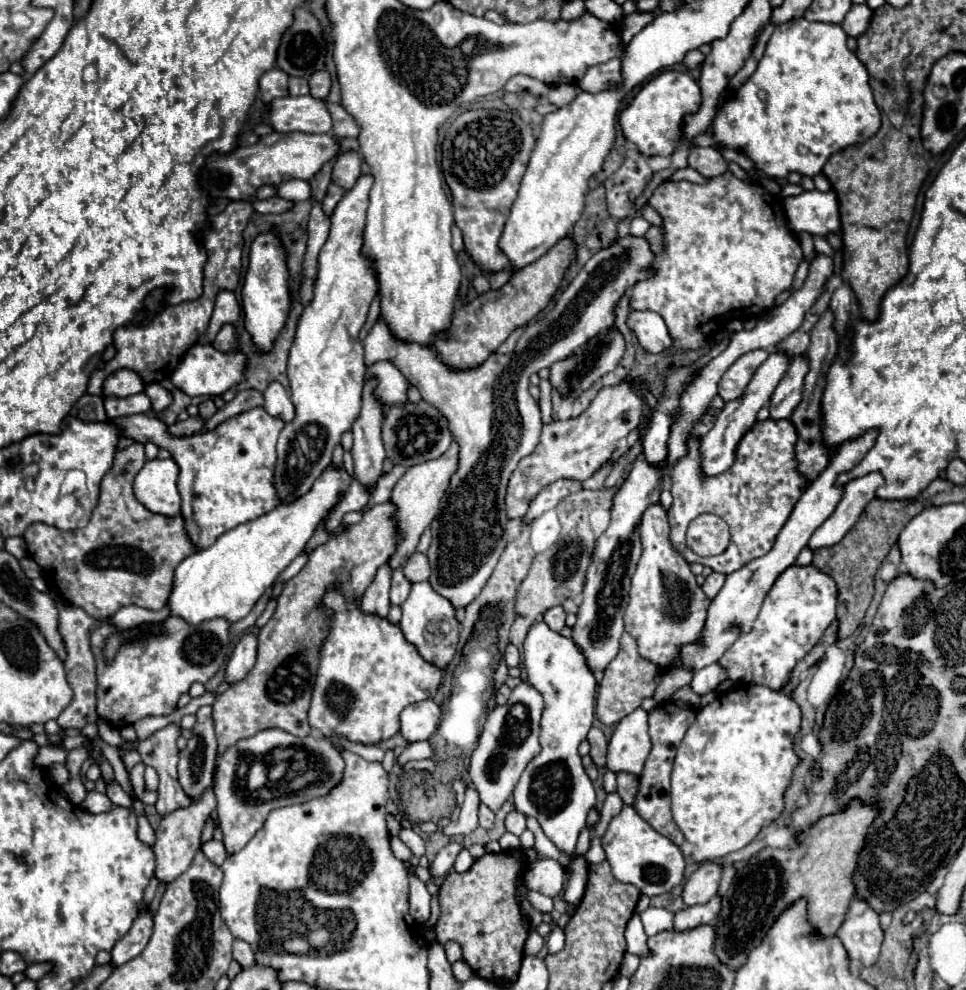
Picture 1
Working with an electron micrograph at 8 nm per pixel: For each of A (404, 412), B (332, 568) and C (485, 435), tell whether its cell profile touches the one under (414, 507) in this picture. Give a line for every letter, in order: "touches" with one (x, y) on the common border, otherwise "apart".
A: touches (432, 458)
B: touches (396, 529)
C: touches (449, 480)

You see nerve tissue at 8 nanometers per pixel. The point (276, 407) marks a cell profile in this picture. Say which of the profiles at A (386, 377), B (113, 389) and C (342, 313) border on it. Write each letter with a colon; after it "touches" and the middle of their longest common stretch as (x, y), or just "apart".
A: apart
B: apart
C: touches (293, 406)

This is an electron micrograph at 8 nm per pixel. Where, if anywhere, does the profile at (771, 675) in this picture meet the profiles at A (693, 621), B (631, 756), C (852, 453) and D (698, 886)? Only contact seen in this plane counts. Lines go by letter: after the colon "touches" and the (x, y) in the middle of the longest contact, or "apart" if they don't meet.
A: apart
B: apart
C: touches (757, 613)
D: apart

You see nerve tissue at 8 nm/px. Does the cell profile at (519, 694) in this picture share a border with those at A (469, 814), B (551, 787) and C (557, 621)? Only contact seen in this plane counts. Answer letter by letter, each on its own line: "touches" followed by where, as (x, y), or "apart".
A: touches (477, 792)
B: touches (539, 731)
C: apart

